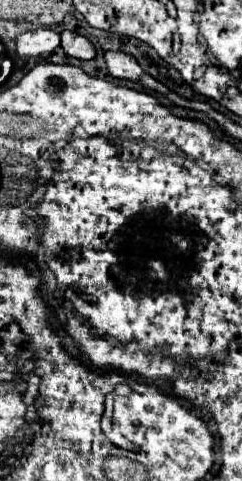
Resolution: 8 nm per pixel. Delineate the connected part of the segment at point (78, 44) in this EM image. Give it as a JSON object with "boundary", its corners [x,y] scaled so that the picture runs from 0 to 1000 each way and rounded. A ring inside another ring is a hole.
{"boundary":[[[264,62],[256,71],[256,104],[298,116],[298,121],[331,121],[331,125],[380,125],[397,104],[380,96],[380,87],[314,67],[289,67],[289,62]]]}

